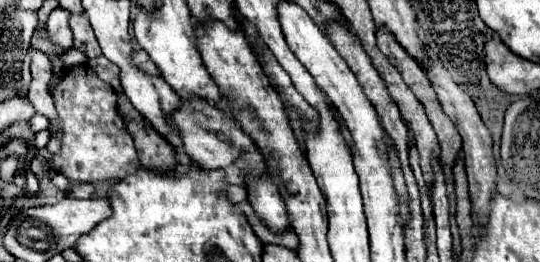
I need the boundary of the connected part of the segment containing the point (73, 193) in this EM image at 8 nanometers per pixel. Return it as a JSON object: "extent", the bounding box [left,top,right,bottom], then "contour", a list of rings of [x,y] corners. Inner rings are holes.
{"extent":[66,183,94,197],"contour":[[[72,183],[66,195],[70,197],[90,197],[94,193],[94,187],[90,183]]]}

